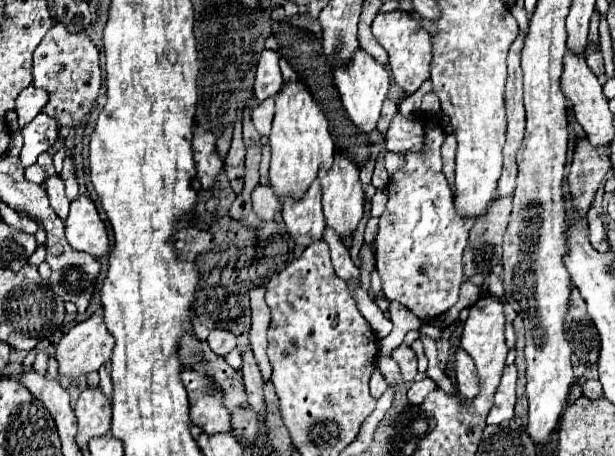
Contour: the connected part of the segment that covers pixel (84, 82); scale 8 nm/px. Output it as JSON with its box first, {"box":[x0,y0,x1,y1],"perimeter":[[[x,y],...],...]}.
{"box":[33,23,101,129],"perimeter":[[[55,23],[33,53],[33,87],[45,89],[49,93],[43,113],[57,119],[59,127],[75,129],[81,125],[81,121],[93,109],[101,87],[99,53],[91,39],[83,31],[73,35],[63,25]]]}

